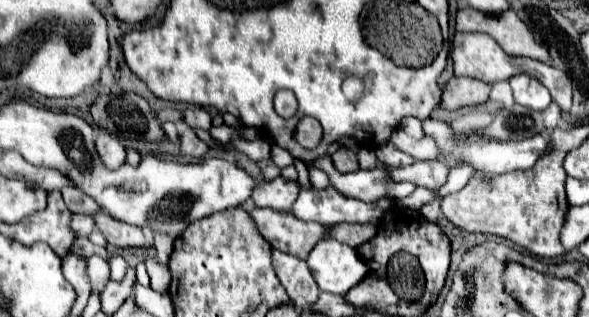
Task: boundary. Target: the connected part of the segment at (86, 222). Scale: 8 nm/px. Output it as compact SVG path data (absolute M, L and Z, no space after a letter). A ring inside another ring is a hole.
M75 214L75 232L79 236L89 236L93 230L95 230L95 224L93 224L93 218L91 216L81 216L81 214Z

